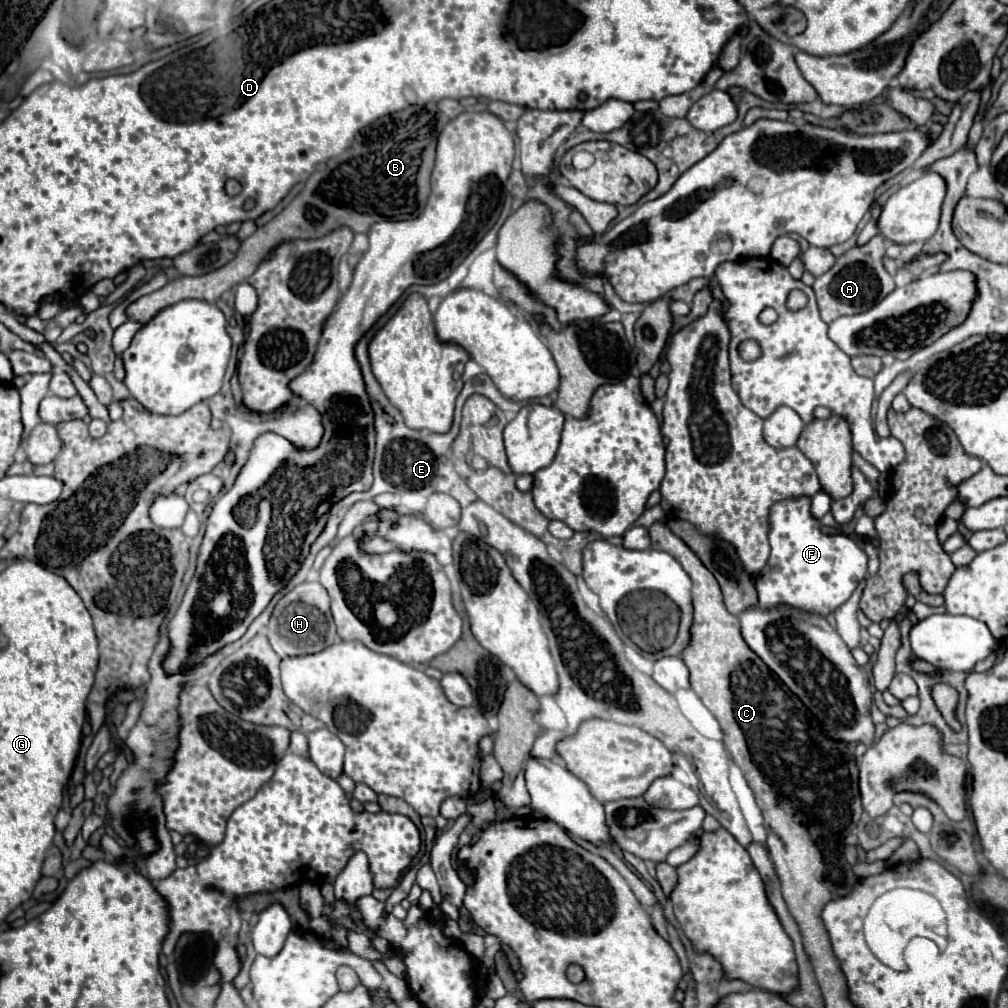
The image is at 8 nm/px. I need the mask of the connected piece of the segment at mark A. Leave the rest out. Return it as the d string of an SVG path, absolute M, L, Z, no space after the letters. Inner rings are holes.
M874 236L868 244L850 248L836 260L832 270L816 278L812 288L816 292L818 308L824 322L830 324L838 316L866 312L894 290L894 278L886 272L882 258L884 258L884 238Z

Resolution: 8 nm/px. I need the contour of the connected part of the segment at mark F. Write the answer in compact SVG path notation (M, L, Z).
M810 498L782 500L774 504L770 524L770 562L756 576L758 604L762 608L790 604L826 616L846 602L866 578L866 552L854 538L844 534L822 534L820 522L810 514Z

